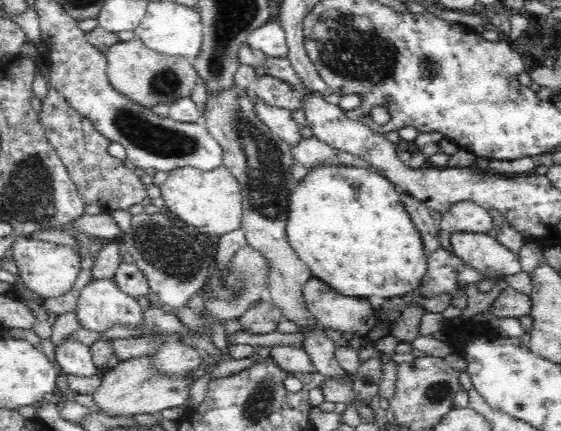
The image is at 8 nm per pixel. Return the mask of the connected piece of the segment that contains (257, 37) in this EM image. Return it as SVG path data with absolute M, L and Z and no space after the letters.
M268 21L247 36L247 42L253 49L264 52L268 57L284 58L288 54L285 30L280 23Z

